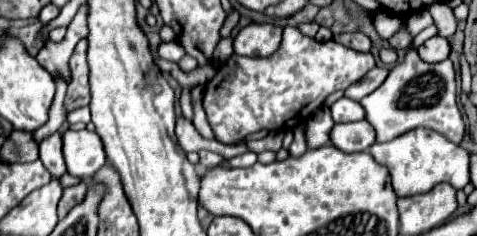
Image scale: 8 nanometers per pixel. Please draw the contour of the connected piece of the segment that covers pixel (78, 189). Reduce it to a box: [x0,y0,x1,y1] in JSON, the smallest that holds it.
[58,182,86,218]

